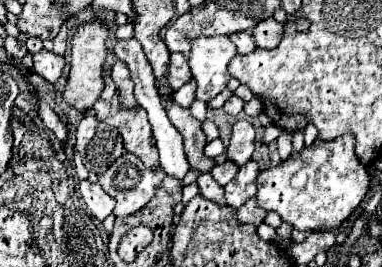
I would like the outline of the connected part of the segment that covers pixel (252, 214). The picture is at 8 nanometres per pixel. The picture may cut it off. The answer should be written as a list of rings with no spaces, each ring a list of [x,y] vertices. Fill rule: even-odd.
[[[255,197],[247,199],[245,205],[241,205],[241,207],[237,209],[237,221],[239,221],[239,223],[251,223],[251,225],[257,227],[259,223],[263,223],[263,219],[265,219],[265,209],[259,209],[259,207],[257,207]]]

